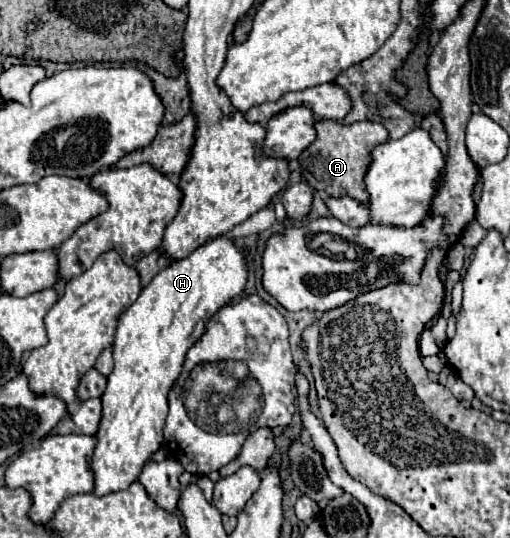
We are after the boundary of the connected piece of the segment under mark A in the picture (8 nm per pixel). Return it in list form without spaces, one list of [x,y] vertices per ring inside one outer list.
[[[317,121],[317,139],[299,155],[299,163],[303,169],[303,179],[317,191],[339,197],[351,195],[351,199],[367,205],[367,189],[363,187],[363,175],[371,165],[373,147],[385,143],[389,139],[387,129],[381,123],[359,121],[353,125],[343,125],[339,121]]]

